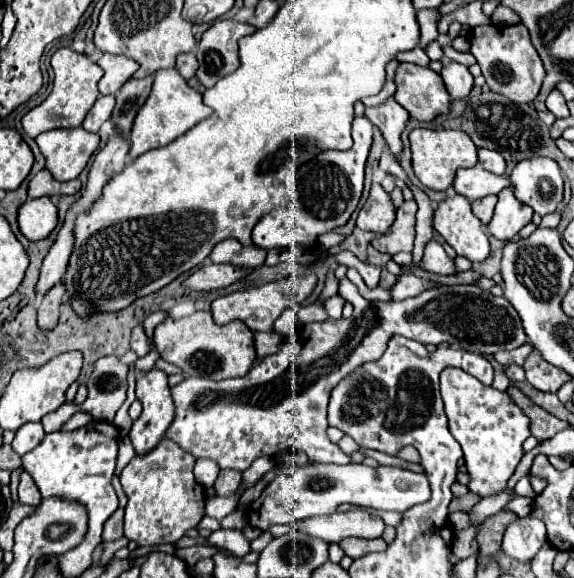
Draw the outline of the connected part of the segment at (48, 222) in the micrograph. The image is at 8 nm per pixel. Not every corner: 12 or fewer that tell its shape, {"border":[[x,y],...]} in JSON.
{"border":[[50,198],[26,200],[18,228],[28,240],[44,240],[58,222]]}

